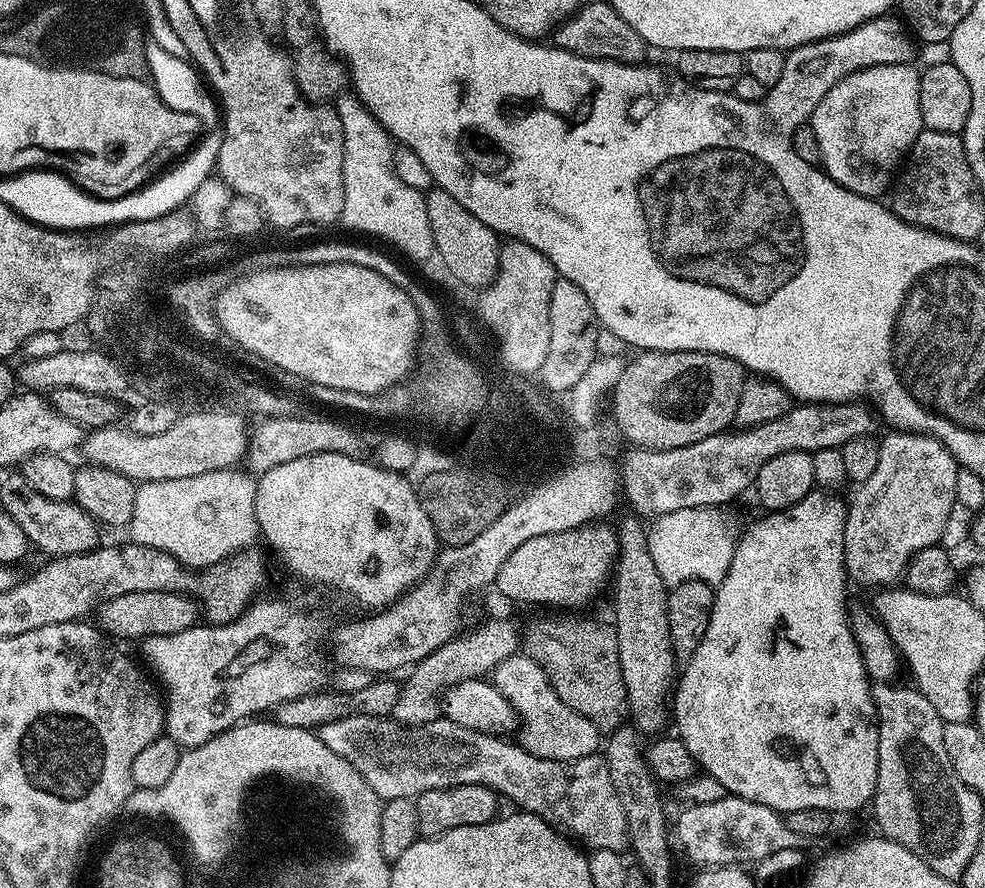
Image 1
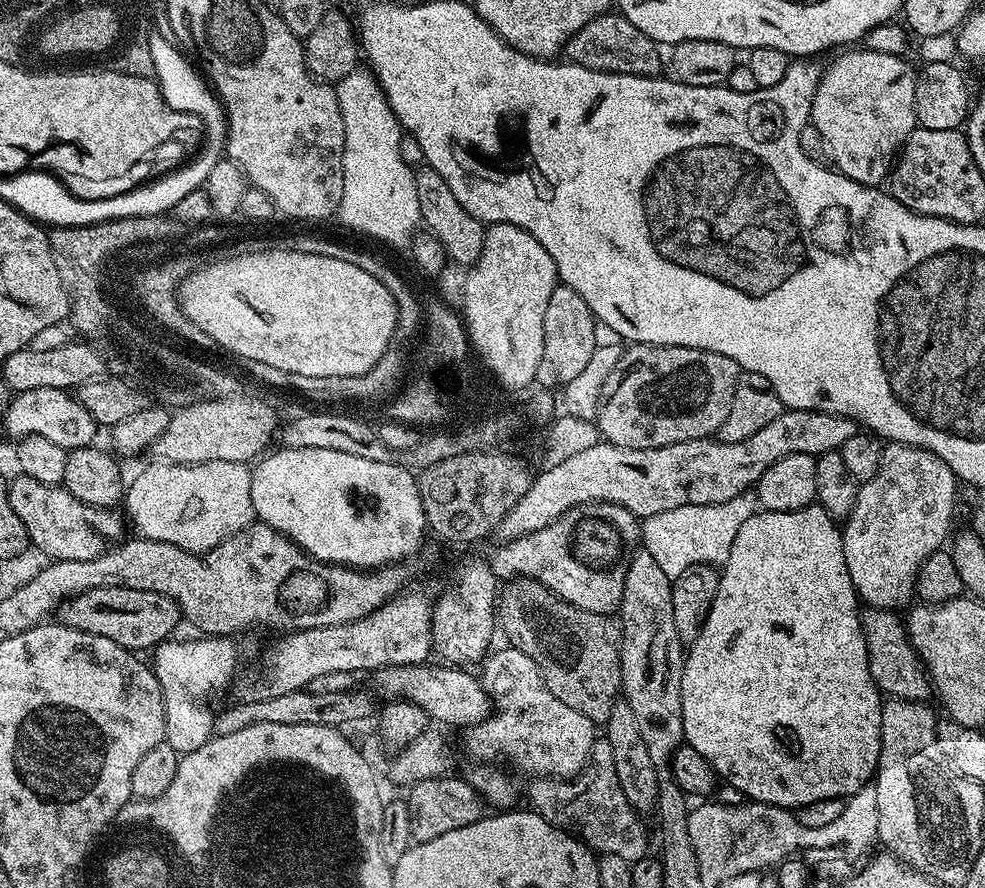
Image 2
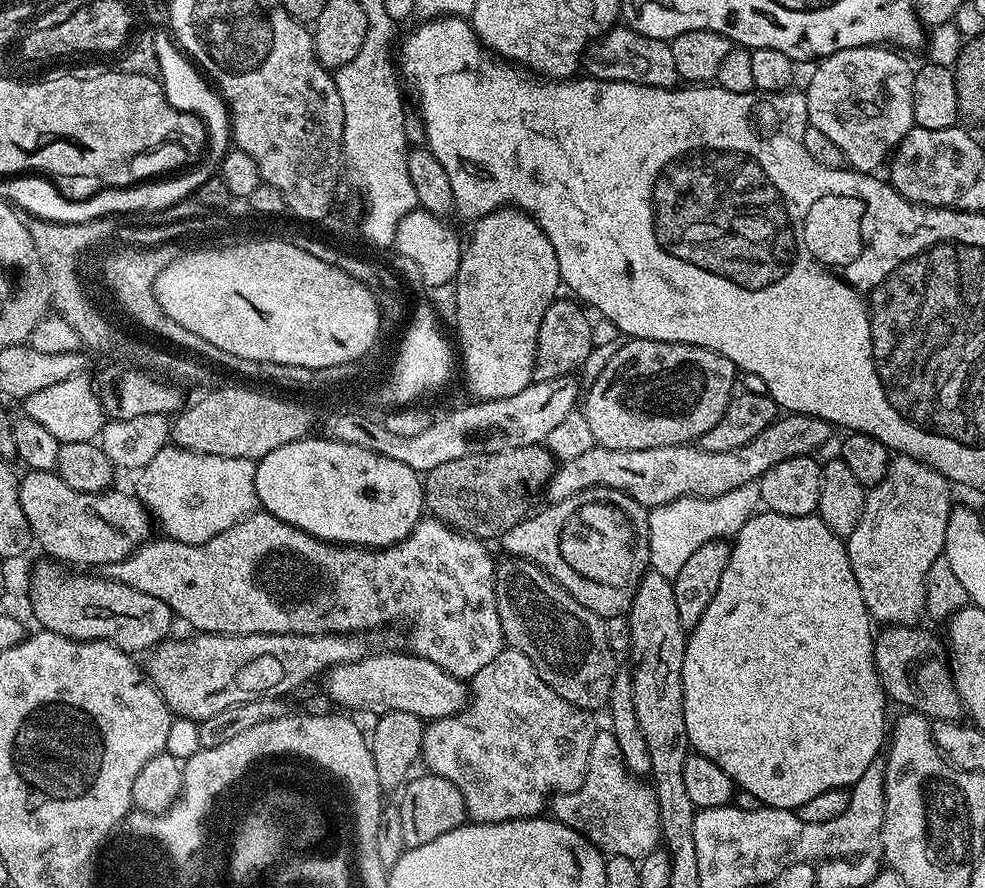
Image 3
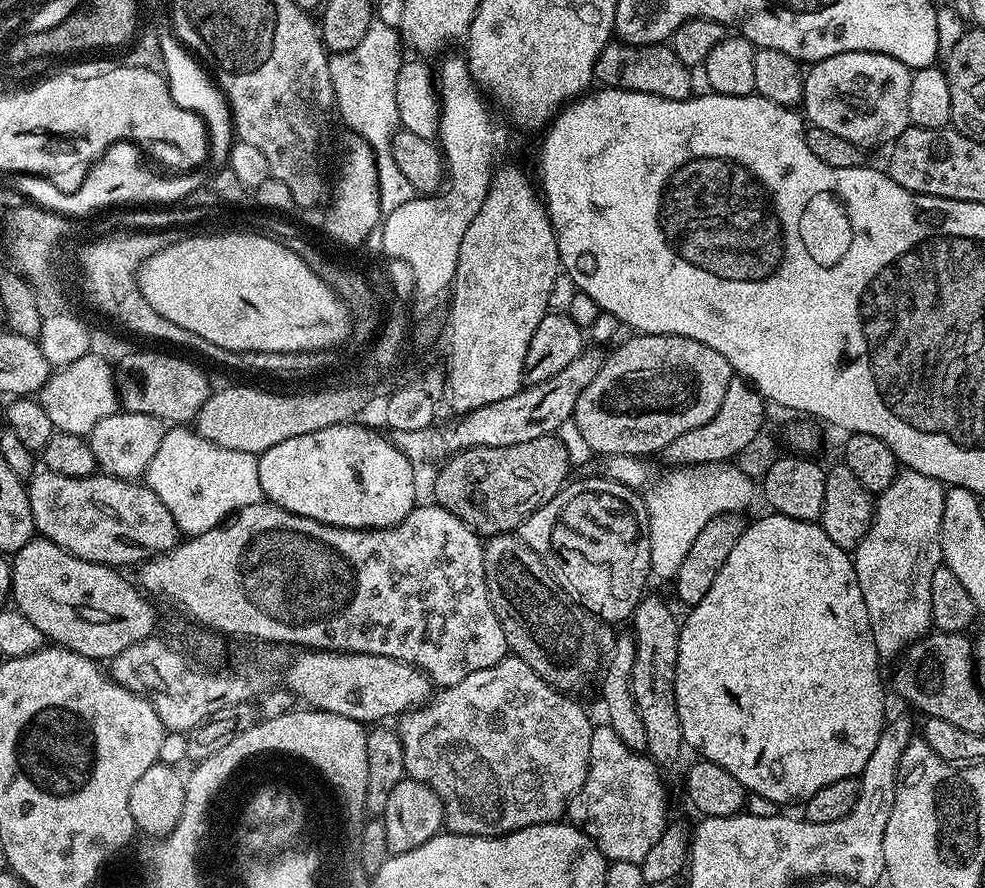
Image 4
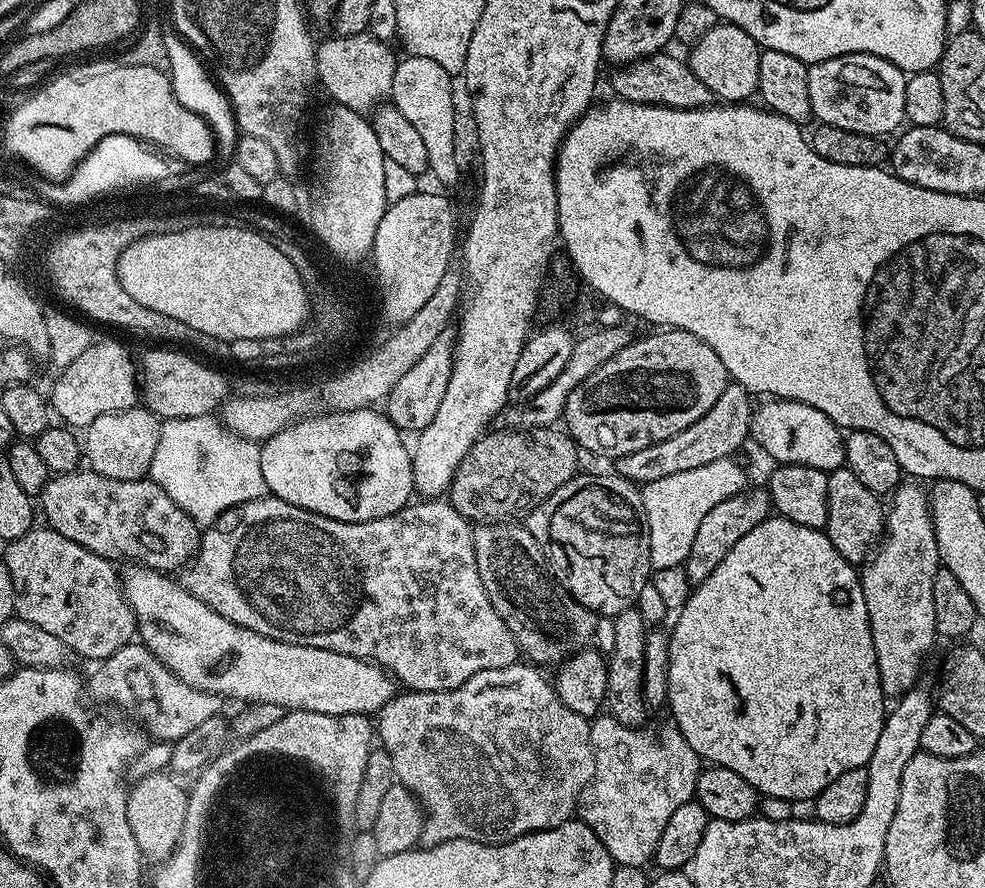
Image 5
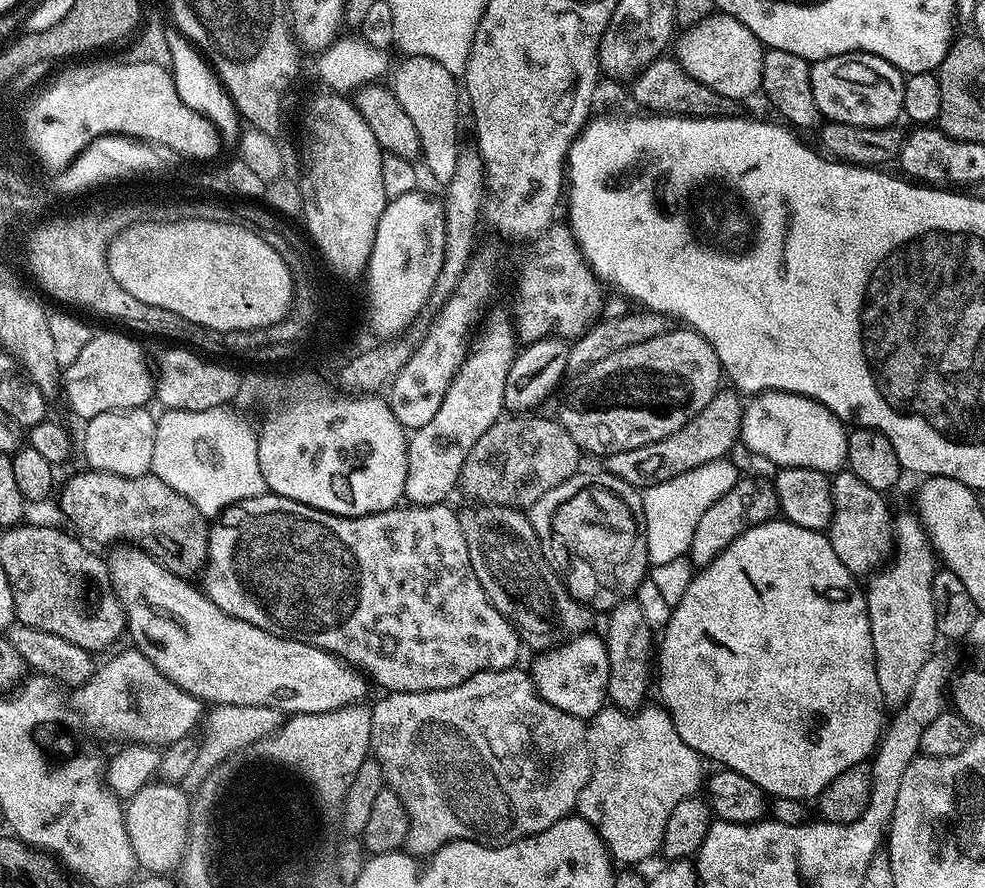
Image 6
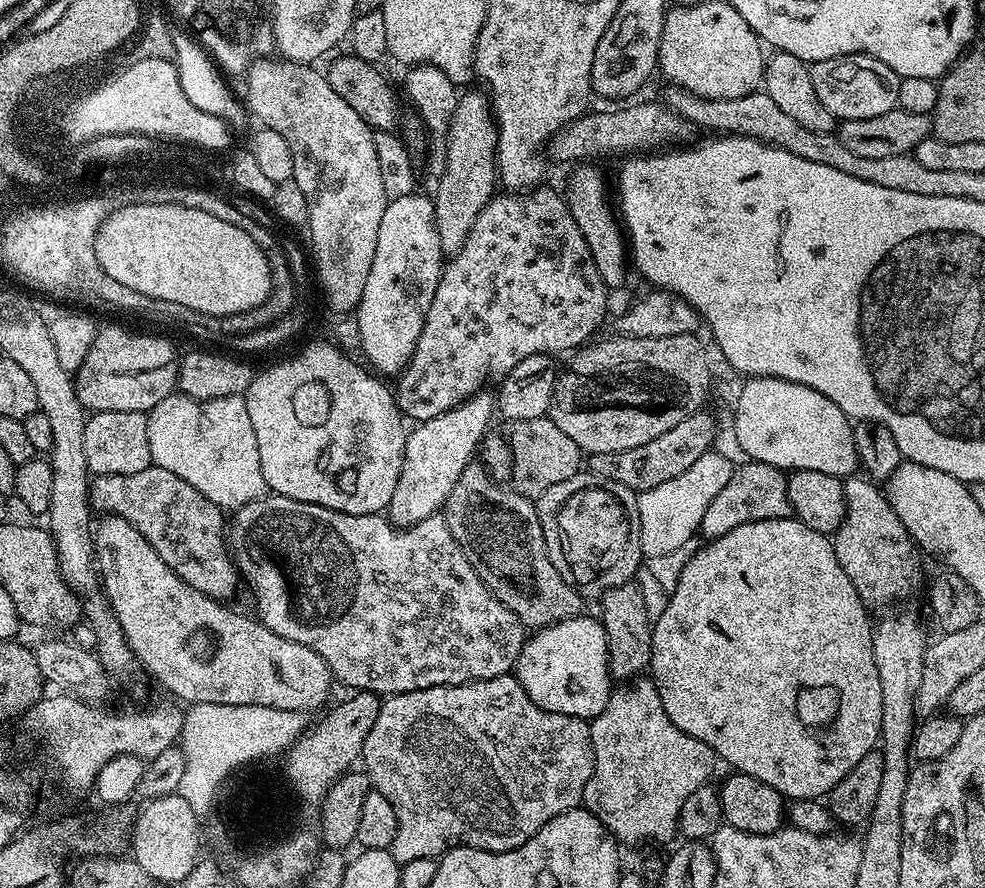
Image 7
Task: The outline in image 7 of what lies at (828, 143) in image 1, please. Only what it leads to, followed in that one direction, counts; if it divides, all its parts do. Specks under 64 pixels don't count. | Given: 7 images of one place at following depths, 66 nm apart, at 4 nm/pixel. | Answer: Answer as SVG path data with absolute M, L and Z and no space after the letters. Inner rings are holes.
M862 52L815 61L810 67L810 78L814 82L814 94L818 94L822 106L826 106L837 121L878 118L878 114L886 114L891 108L897 107L901 77L890 70L890 66Z

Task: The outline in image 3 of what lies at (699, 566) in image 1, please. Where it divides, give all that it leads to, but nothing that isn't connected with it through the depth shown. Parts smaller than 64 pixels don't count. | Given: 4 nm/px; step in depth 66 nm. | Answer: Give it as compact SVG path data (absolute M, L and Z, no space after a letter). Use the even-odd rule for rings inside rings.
M751 480L726 494L683 496L651 509L648 512L648 562L651 571L674 578L698 546L706 546L706 542L711 540L735 537L760 507L760 486Z

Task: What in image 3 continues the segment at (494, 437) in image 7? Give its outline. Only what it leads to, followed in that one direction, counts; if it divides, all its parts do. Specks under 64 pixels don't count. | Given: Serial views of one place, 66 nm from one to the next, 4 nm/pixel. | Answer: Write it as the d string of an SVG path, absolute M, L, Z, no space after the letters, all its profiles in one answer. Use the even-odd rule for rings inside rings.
M535 444L534 446L522 446L521 448L511 448L510 450L502 450L501 452L476 452L473 456L467 456L466 458L454 458L454 462L445 462L443 466L438 466L434 470L430 470L423 477L424 482L424 506L425 509L435 519L442 521L444 524L451 524L459 532L464 532L468 536L475 536L477 540L483 540L485 542L491 541L493 538L498 538L506 530L510 530L514 527L519 520L524 519L529 515L530 509L533 507L532 499L536 495L543 493L547 489L549 480L552 479L554 471L554 457L551 452L548 451L544 444Z

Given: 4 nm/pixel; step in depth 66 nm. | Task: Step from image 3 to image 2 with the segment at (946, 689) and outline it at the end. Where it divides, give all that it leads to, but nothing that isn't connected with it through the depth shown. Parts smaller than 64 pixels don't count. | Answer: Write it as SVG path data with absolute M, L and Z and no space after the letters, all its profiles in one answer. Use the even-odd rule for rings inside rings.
M861 607L860 625L862 638L866 638L870 674L885 697L894 700L927 701L927 696L931 697L934 692L932 682L928 678L928 669L920 661L914 646L908 640L908 633L901 617L899 620L896 616L899 615L887 608Z

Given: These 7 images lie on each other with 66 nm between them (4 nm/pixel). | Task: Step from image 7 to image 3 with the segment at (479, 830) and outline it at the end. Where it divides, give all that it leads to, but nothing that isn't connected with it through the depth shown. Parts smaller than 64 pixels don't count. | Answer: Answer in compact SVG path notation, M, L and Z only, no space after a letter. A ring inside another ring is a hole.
M505 647L504 651L498 654L498 658L494 658L494 662L489 662L483 670L478 670L478 674L472 676L470 699L464 705L462 711L454 716L431 721L425 727L424 737L420 742L422 764L424 762L425 766L428 767L425 769L431 775L446 778L454 786L458 786L458 790L462 793L462 798L466 804L467 819L469 821L478 824L501 824L511 820L525 820L528 816L539 816L545 811L546 805L553 794L578 790L586 778L594 727L592 728L591 722L584 716L587 715L581 709L575 708L570 702L566 702L566 698L558 698L558 694L554 694L554 690L550 690L550 686L546 686L546 682L542 682L542 678L538 678L538 670L534 670L534 666L530 662L530 658L526 658L526 654L522 654L513 648Z

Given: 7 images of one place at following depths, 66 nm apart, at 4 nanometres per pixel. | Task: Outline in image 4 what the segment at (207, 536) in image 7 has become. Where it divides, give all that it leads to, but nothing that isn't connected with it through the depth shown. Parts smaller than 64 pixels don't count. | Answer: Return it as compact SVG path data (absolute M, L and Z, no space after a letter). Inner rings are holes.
M40 470L26 487L37 533L86 562L139 566L181 543L182 533L170 510L143 483L103 474L66 478Z

